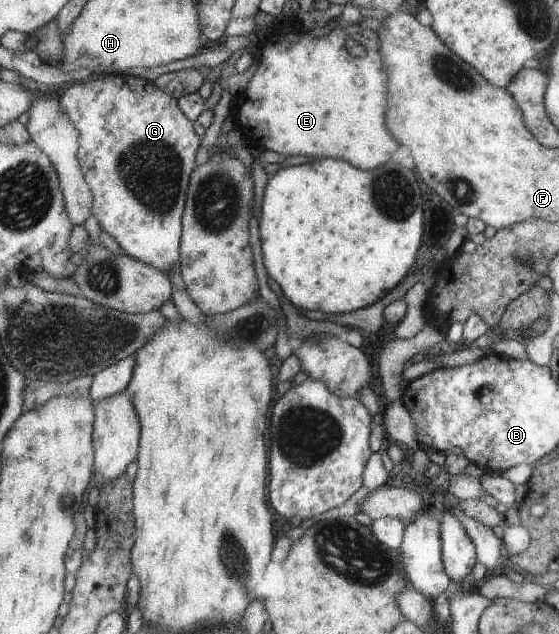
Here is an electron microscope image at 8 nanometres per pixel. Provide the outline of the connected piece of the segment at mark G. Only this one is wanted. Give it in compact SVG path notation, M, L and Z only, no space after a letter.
M107 73L84 82L70 83L60 91L59 99L62 110L80 133L78 160L84 178L92 188L91 213L125 254L169 276L173 269L179 269L181 215L184 215L185 193L188 193L187 185L199 149L195 123L181 111L174 96L158 88L153 81L128 73Z

